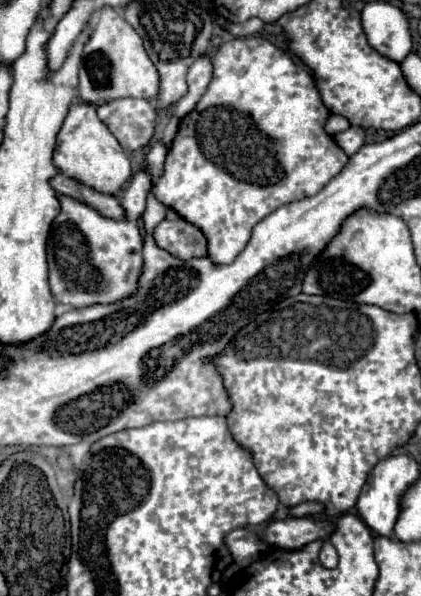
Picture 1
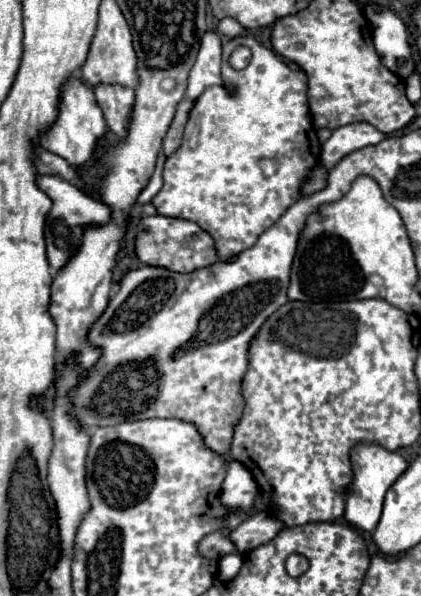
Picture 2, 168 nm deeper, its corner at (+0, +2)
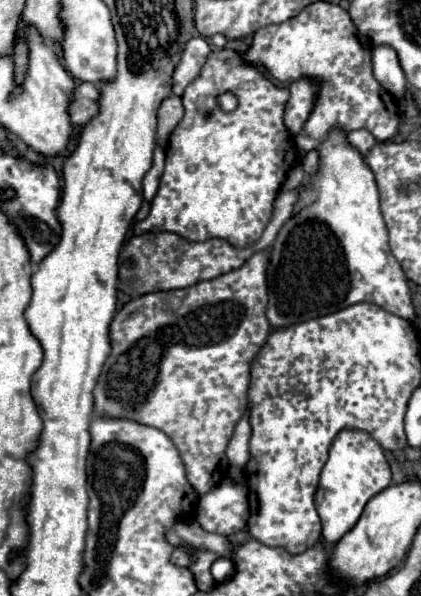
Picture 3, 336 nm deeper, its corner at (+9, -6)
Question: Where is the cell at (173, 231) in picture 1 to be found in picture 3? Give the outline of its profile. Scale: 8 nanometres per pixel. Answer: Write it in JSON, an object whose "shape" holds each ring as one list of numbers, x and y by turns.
{"shape":[[300,188,290,190,290,192,284,192,284,190,280,192,280,196,276,198,276,204,274,204,274,214,272,214,270,224,266,226,260,240,248,248,236,248,220,238,210,238,204,242,186,242,184,238,180,238,178,234,172,234,172,232,156,232,156,234,150,232,150,234,142,234,142,236,132,236,120,252,120,274,118,274,120,290,124,294,136,298,136,296,142,296,148,292,168,292,168,290,176,290,176,288,188,288,192,284,212,280,220,274,240,268,252,254,266,250,274,242,280,226,292,216,292,206,298,200,298,190]]}

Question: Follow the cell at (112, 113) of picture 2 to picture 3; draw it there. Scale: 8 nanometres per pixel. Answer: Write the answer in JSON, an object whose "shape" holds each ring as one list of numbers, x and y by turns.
{"shape":[[76,82,72,90,72,102,68,106,68,114,72,124,84,126,98,112,98,88,90,82]]}

